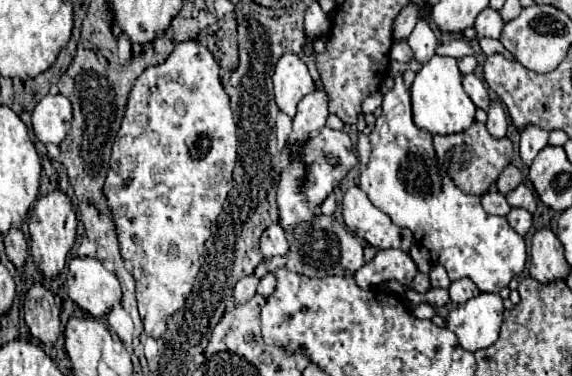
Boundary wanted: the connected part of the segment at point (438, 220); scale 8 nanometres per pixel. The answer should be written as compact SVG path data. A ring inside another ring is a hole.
M395 75L395 87L385 95L383 99L383 113L375 123L375 131L371 133L371 157L367 167L361 171L359 187L367 193L373 205L383 209L393 223L399 227L407 227L417 243L429 249L431 261L437 265L443 265L449 273L449 279L461 279L469 277L481 291L485 293L499 293L503 287L509 285L513 277L519 277L519 273L525 267L527 261L527 245L523 235L519 235L505 217L489 215L481 207L481 199L473 195L463 195L461 191L455 191L451 187L451 181L445 177L441 179L439 165L435 159L433 139L431 133L419 129L413 123L411 117L411 95L409 87L403 83L403 75Z

